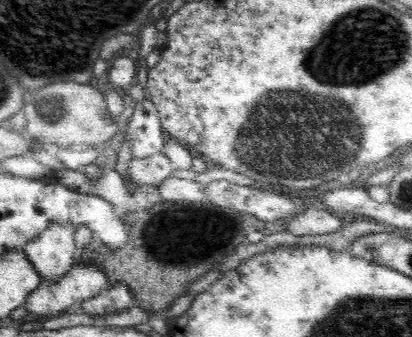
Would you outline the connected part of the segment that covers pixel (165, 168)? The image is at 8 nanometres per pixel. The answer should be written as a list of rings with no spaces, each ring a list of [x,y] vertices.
[[[164,151],[146,158],[133,158],[129,164],[129,176],[138,185],[158,187],[172,174],[172,161]]]

